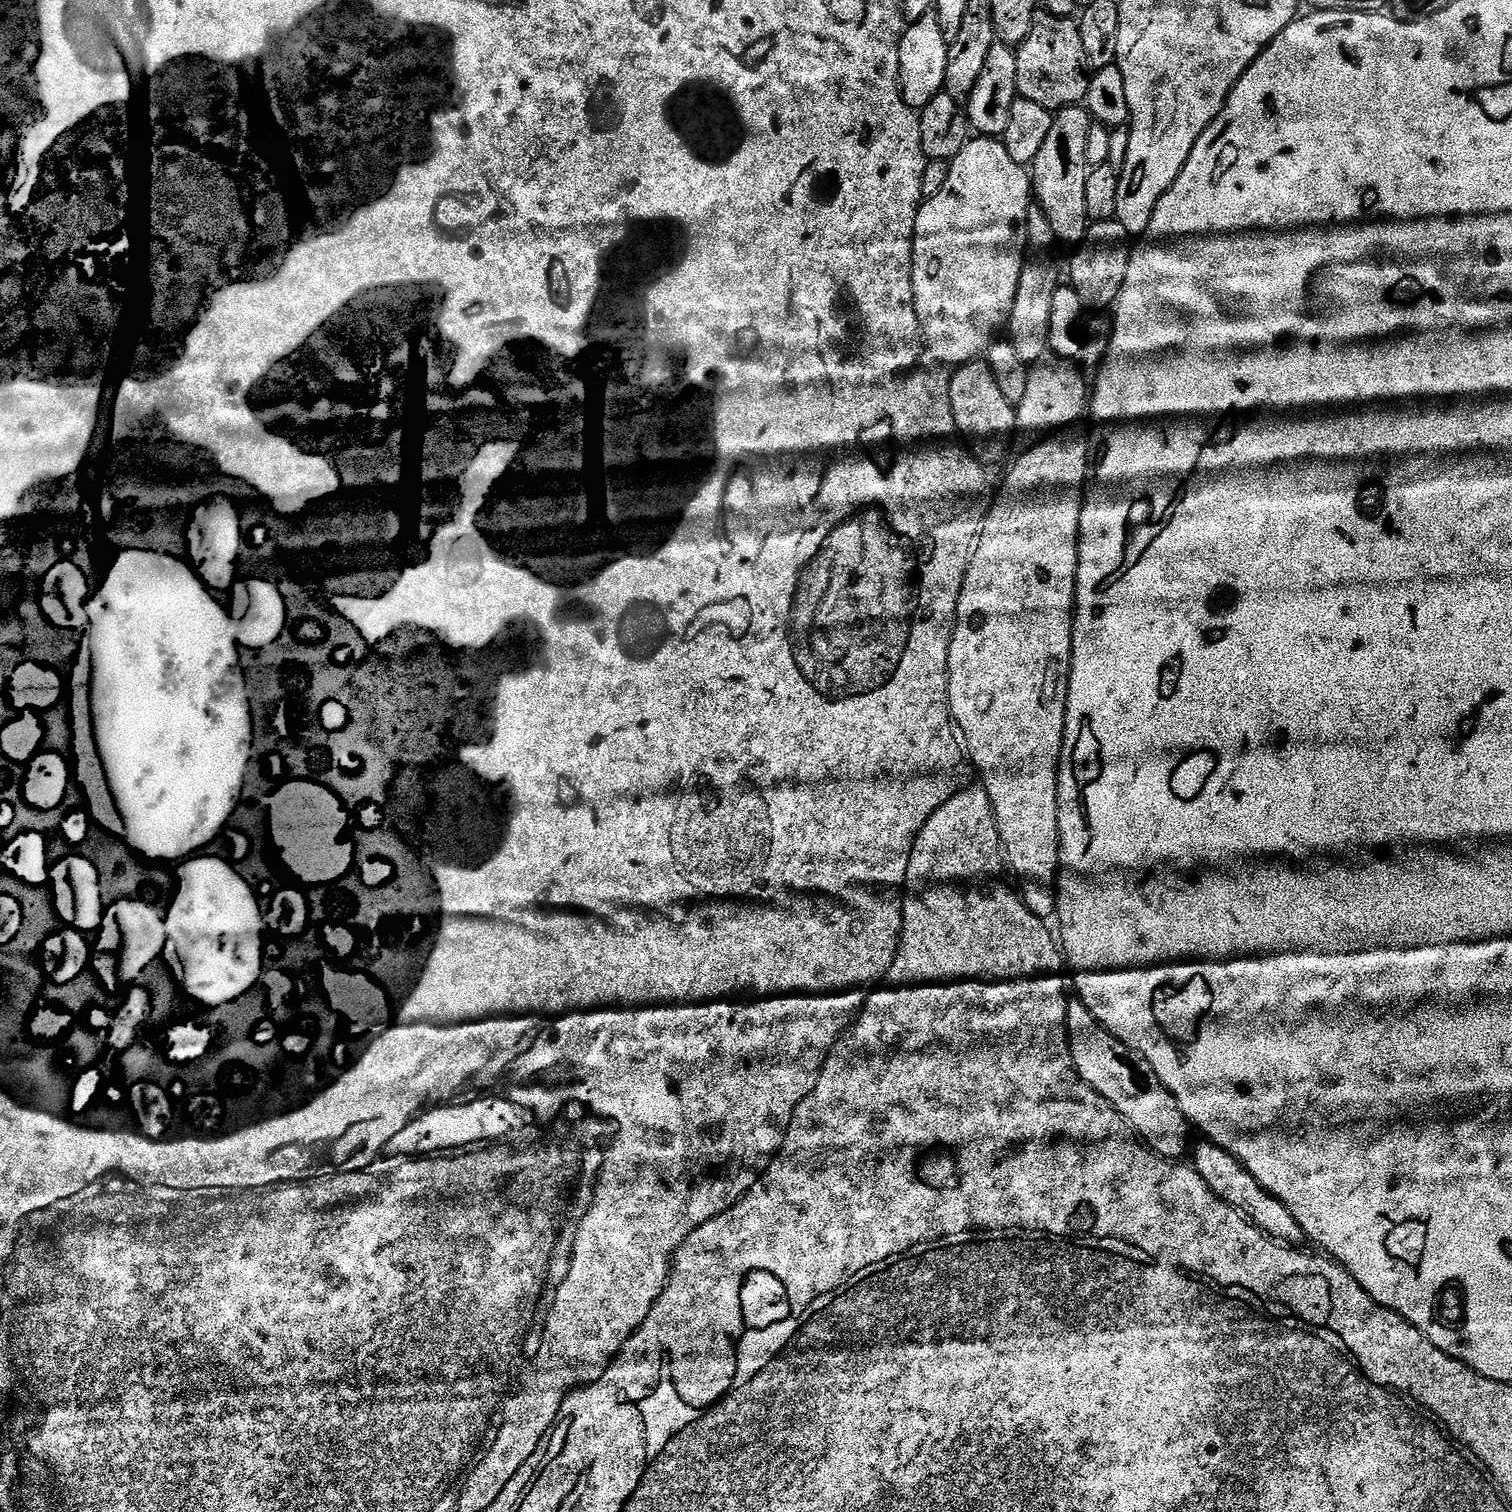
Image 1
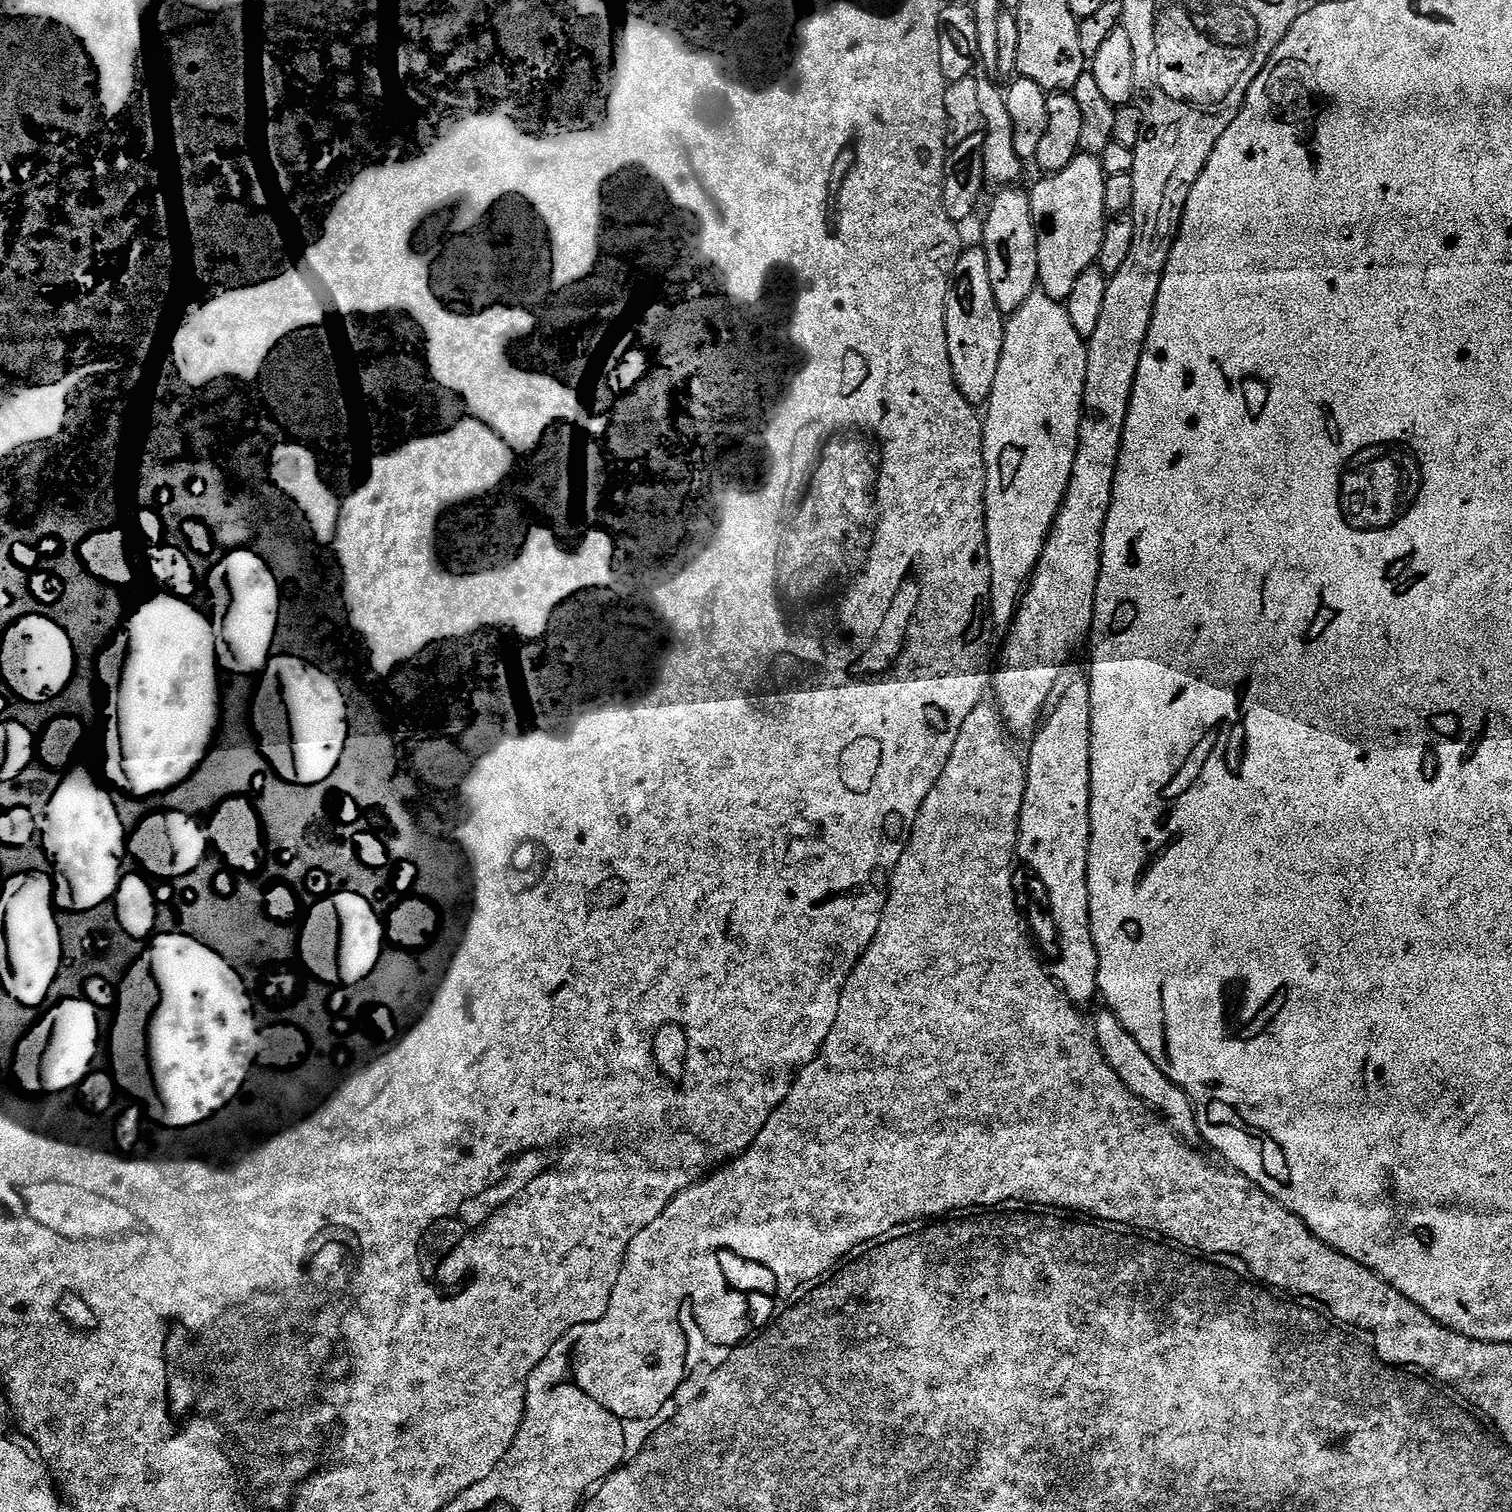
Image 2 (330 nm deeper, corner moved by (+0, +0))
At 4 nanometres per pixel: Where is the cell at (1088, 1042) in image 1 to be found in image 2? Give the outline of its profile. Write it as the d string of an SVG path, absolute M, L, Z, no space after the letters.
M1087 679L1072 680L1068 685L1063 685L1062 691L1055 697L1050 711L1043 717L1042 723L1037 727L1031 737L1032 749L1026 752L1026 794L1022 798L1022 810L1020 811L1020 843L1018 845L1018 856L1021 861L1032 867L1034 875L1040 879L1042 887L1048 891L1048 908L1052 911L1052 920L1056 923L1056 936L1060 939L1060 961L1056 964L1056 969L1051 969L1050 975L1055 980L1056 985L1063 990L1065 996L1077 1006L1085 1006L1092 999L1097 999L1098 989L1098 950L1094 946L1094 938L1090 930L1090 910L1088 909L1088 855L1090 854L1090 734L1092 733L1092 719L1090 718L1090 686Z

